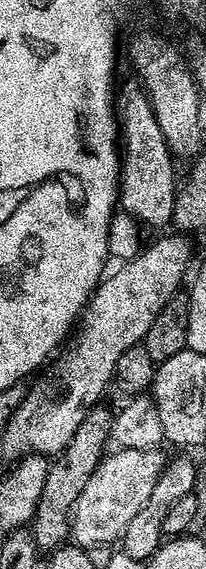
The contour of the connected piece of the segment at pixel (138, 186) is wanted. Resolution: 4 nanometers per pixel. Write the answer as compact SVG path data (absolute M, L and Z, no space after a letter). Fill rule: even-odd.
M133 81L118 89L118 109L122 114L122 176L118 205L141 226L169 224L178 192L178 177L176 181L176 169L172 166L174 154L166 143L164 129L158 127L149 94Z

